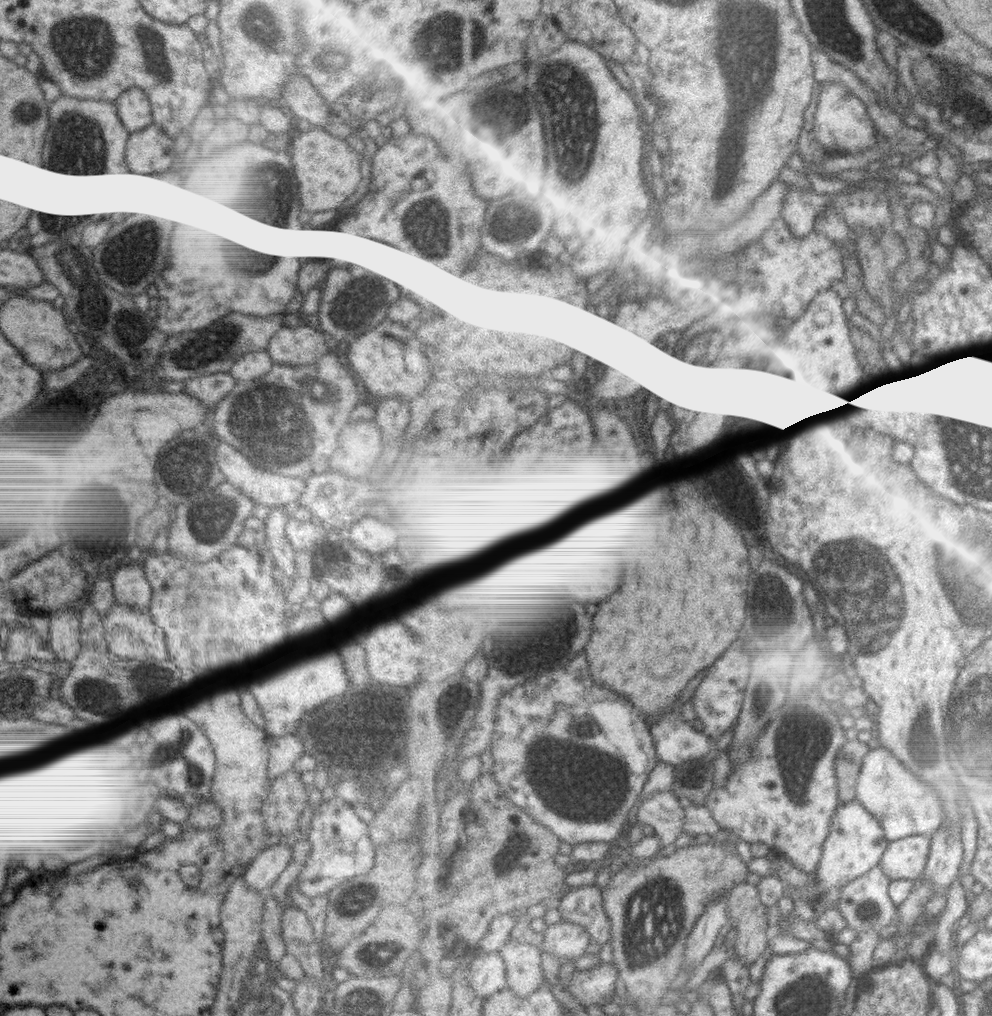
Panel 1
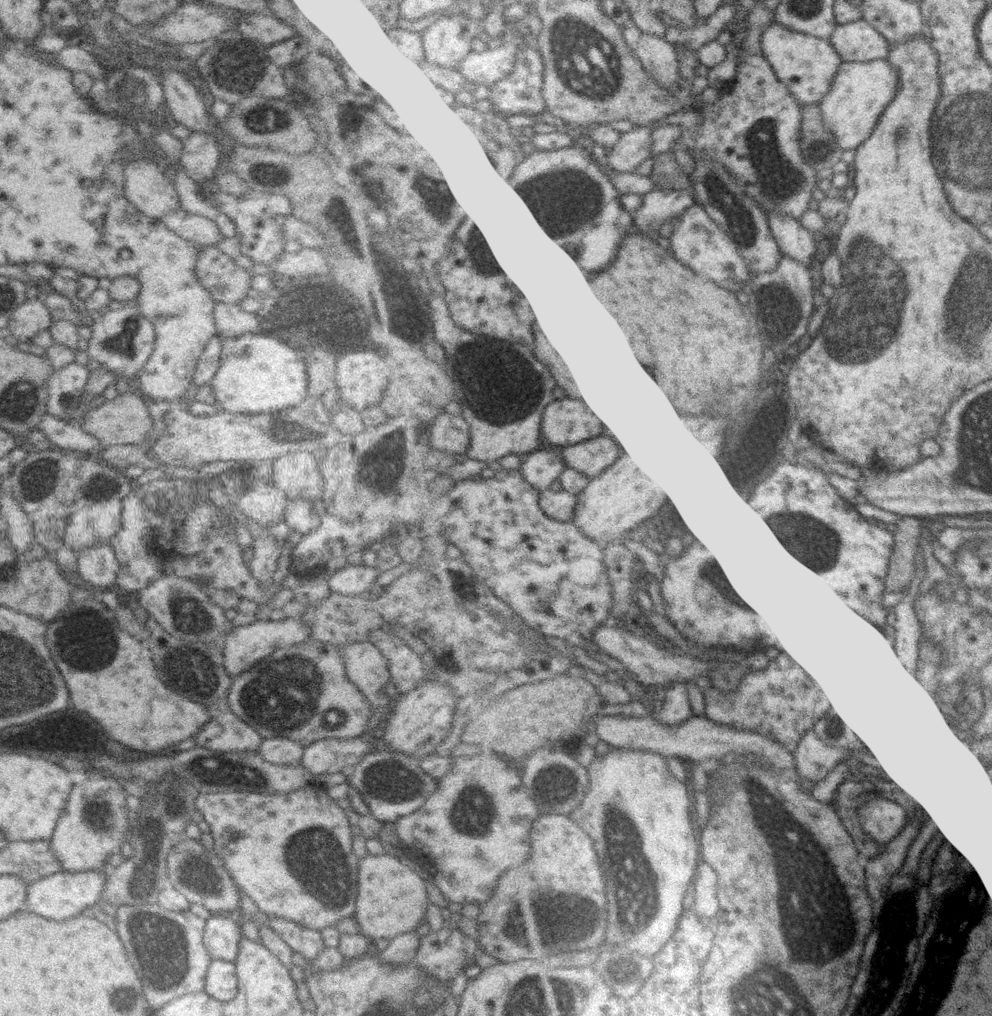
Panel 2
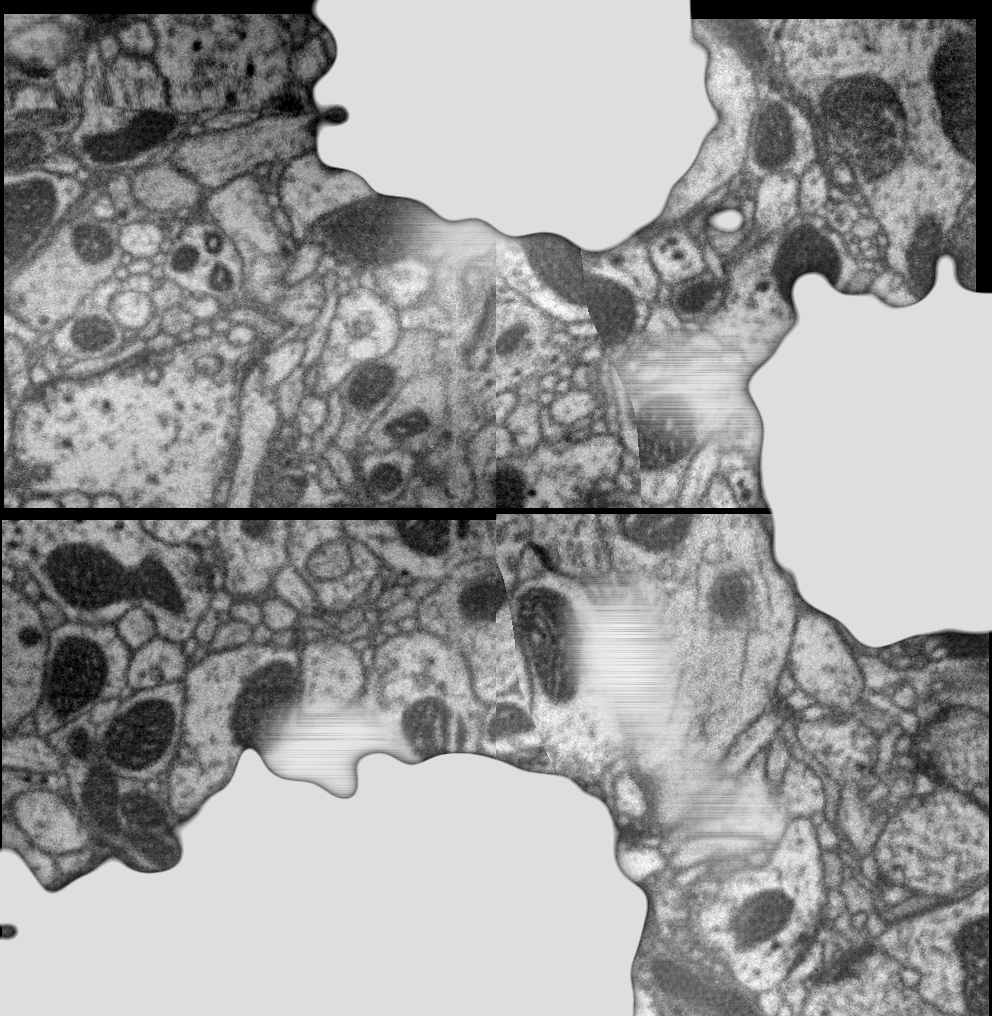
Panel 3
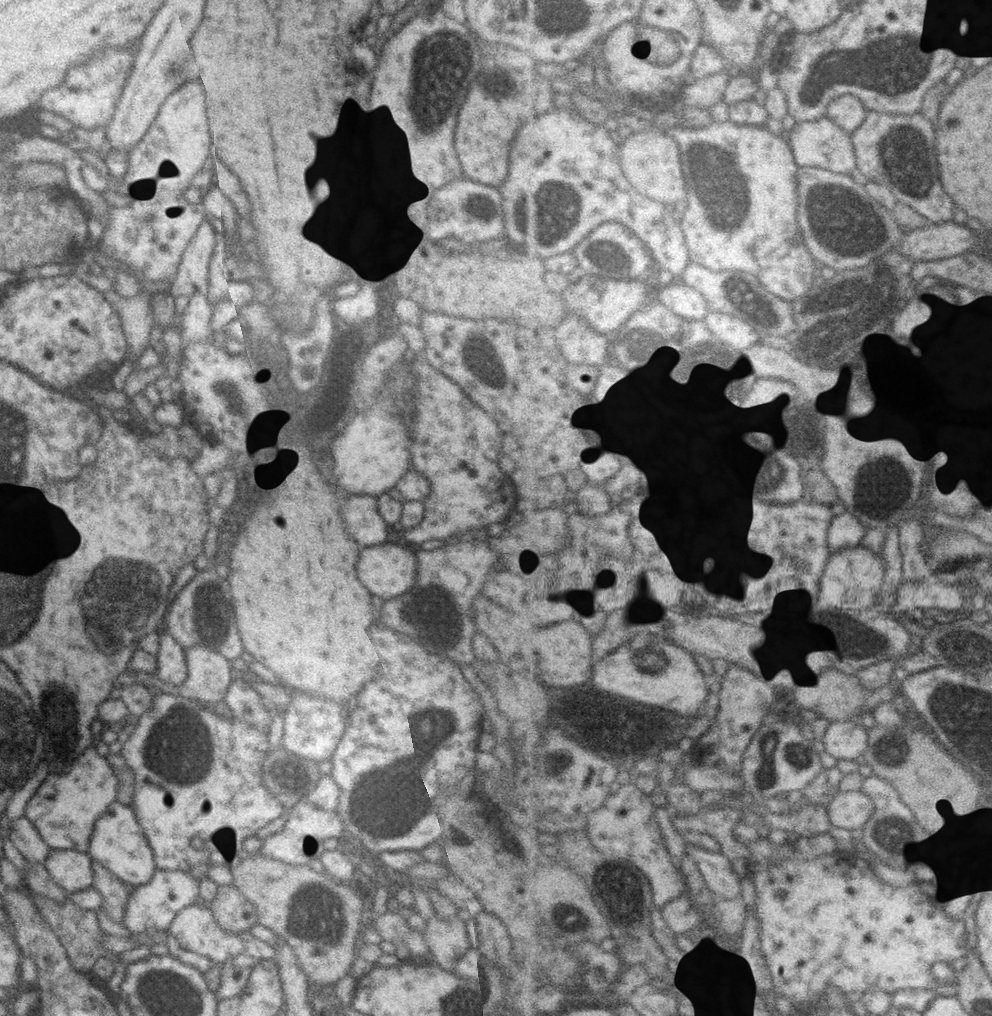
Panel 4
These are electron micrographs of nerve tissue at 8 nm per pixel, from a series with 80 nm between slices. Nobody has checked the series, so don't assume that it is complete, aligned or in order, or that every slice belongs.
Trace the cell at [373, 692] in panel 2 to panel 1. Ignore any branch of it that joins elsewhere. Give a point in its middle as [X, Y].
[356, 447]

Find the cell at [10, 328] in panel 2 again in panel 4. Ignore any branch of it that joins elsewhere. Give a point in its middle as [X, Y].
[848, 809]

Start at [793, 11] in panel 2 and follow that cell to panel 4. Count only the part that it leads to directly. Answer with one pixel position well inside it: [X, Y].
[115, 898]

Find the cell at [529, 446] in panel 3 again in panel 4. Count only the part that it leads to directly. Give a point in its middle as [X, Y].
[447, 941]

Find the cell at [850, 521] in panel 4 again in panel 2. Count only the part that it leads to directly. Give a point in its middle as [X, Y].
[95, 565]

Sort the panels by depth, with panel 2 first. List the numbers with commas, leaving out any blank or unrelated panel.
2, 1, 3, 4

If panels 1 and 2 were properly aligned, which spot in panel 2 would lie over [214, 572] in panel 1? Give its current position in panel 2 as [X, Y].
[188, 572]

